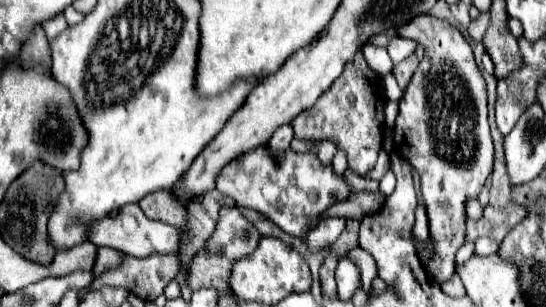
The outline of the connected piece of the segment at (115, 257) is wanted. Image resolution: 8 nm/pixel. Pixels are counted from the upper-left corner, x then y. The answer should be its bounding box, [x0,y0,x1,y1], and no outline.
[94,248,126,278]

